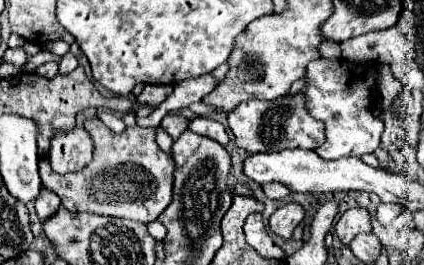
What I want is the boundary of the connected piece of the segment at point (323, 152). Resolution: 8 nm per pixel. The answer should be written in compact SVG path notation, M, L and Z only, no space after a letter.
M320 58L308 64L306 78L310 86L306 86L302 94L308 96L308 110L314 118L326 124L326 142L316 152L326 160L374 152L380 144L380 134L384 132L382 120L372 114L378 72L374 72L370 64Z

